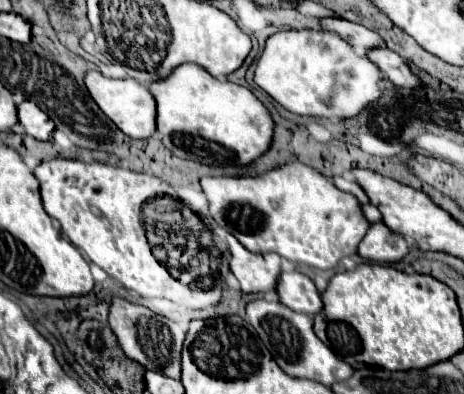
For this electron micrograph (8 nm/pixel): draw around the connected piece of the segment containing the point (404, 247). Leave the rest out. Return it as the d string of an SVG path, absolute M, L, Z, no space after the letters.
M370 222L370 232L364 236L358 254L374 264L396 264L408 254L408 244L381 222Z

